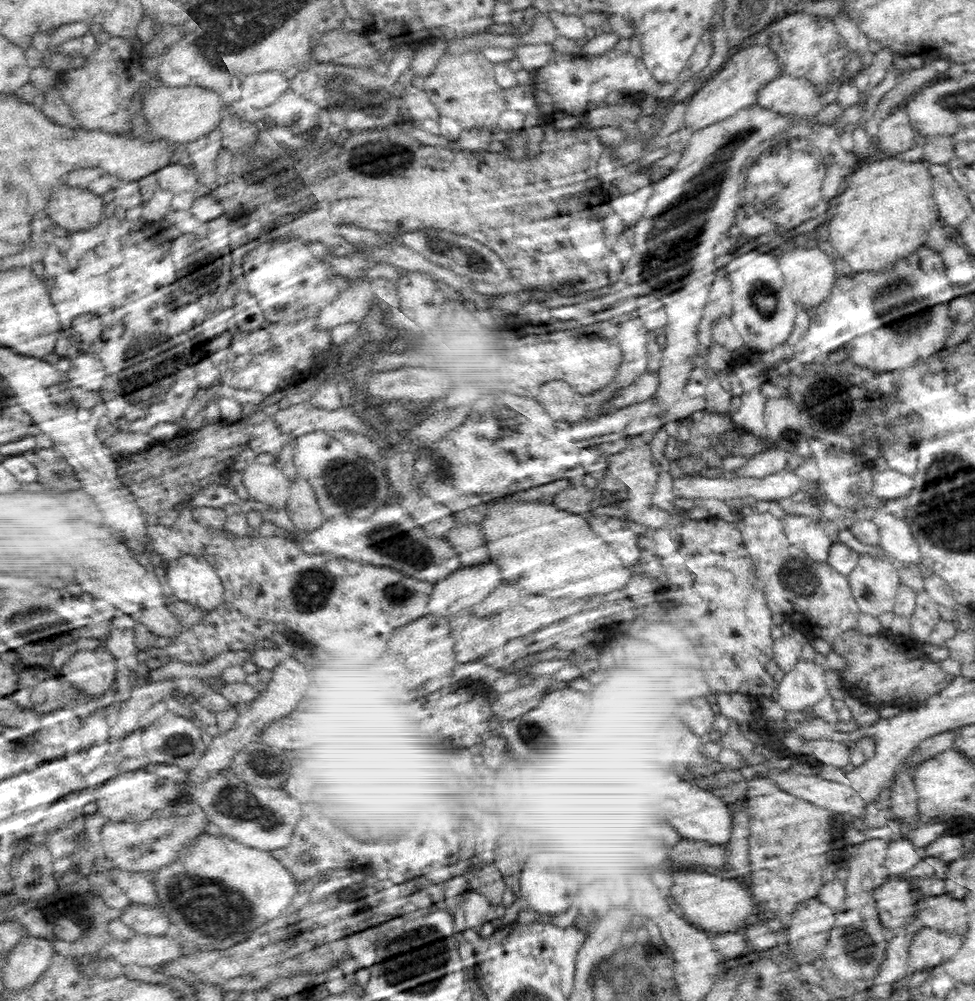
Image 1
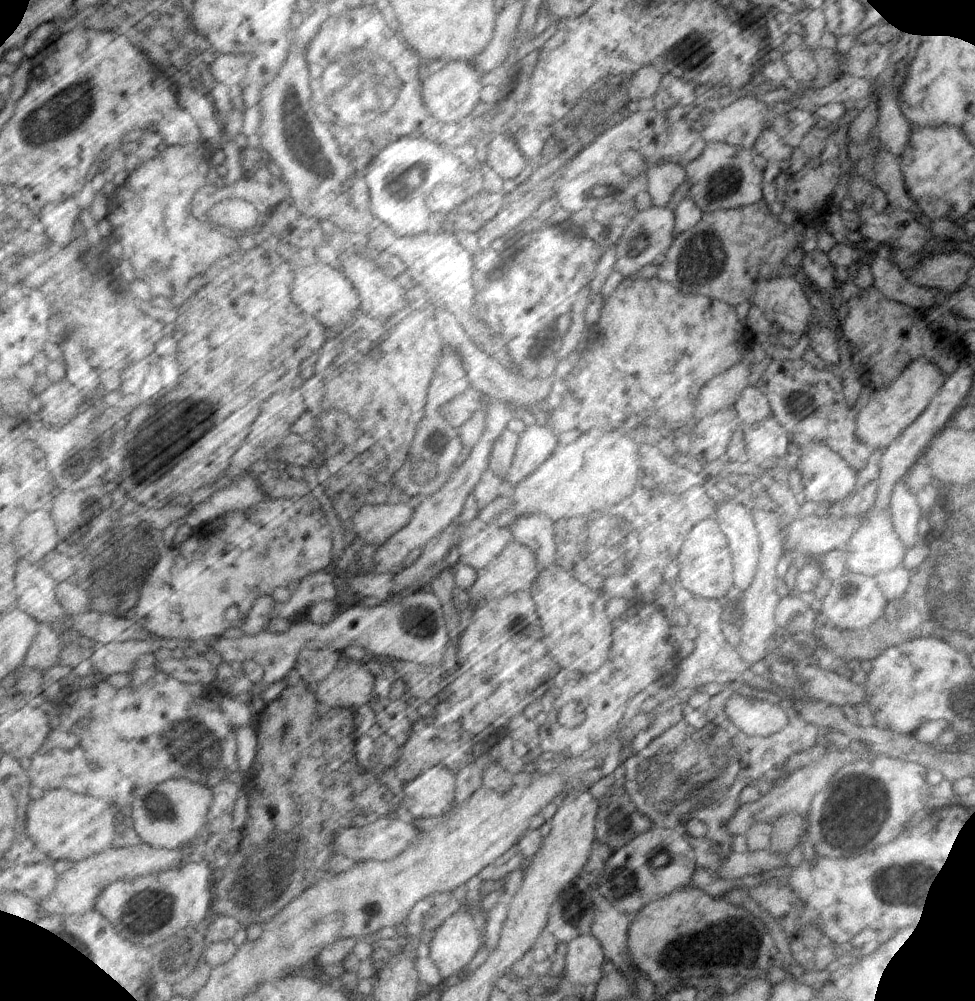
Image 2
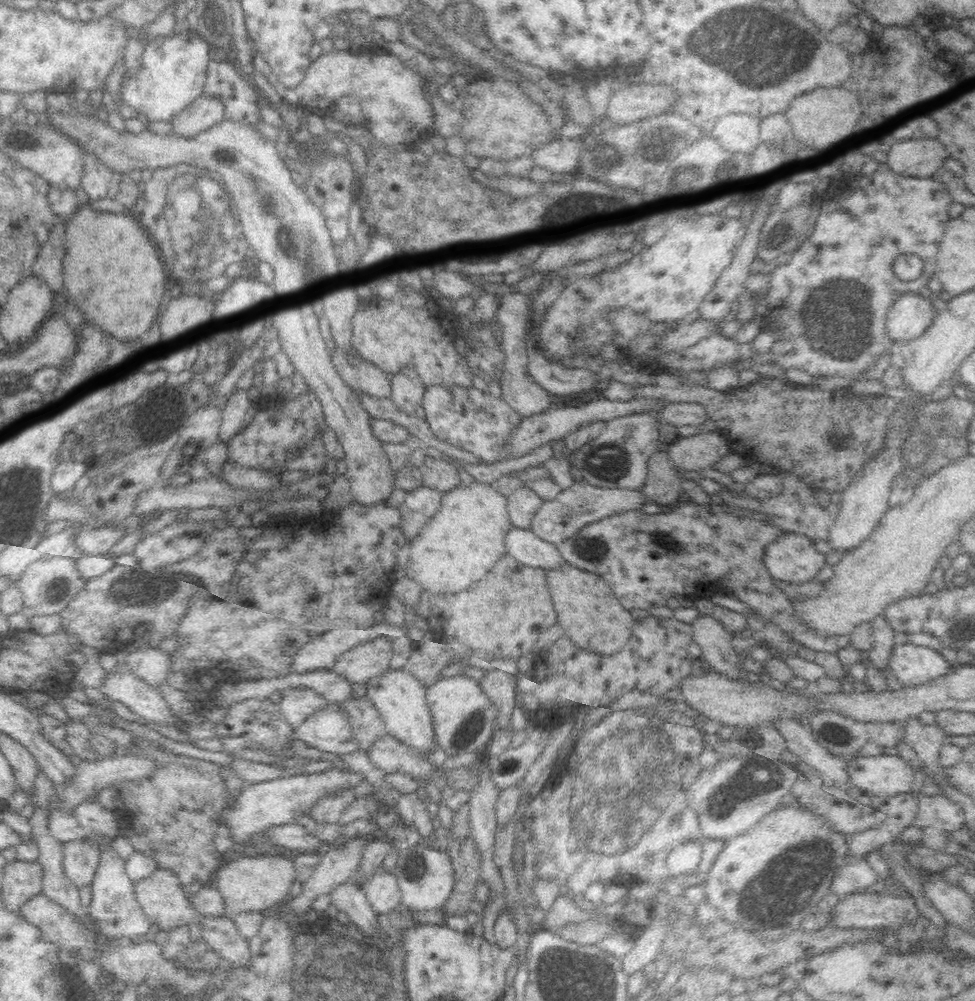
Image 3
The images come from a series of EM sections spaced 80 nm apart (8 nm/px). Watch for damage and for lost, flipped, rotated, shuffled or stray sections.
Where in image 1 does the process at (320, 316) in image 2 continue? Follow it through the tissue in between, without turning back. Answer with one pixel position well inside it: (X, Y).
(586, 234)

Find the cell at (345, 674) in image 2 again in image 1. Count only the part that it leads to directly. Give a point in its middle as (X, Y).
(265, 484)

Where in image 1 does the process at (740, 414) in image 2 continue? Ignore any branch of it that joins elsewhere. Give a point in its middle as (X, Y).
(699, 715)

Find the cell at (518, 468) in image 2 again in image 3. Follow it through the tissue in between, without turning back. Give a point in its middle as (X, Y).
(418, 506)

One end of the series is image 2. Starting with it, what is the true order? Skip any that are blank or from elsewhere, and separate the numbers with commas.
2, 3, 1

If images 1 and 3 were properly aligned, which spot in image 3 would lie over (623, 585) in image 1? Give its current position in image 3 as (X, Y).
(418, 575)

